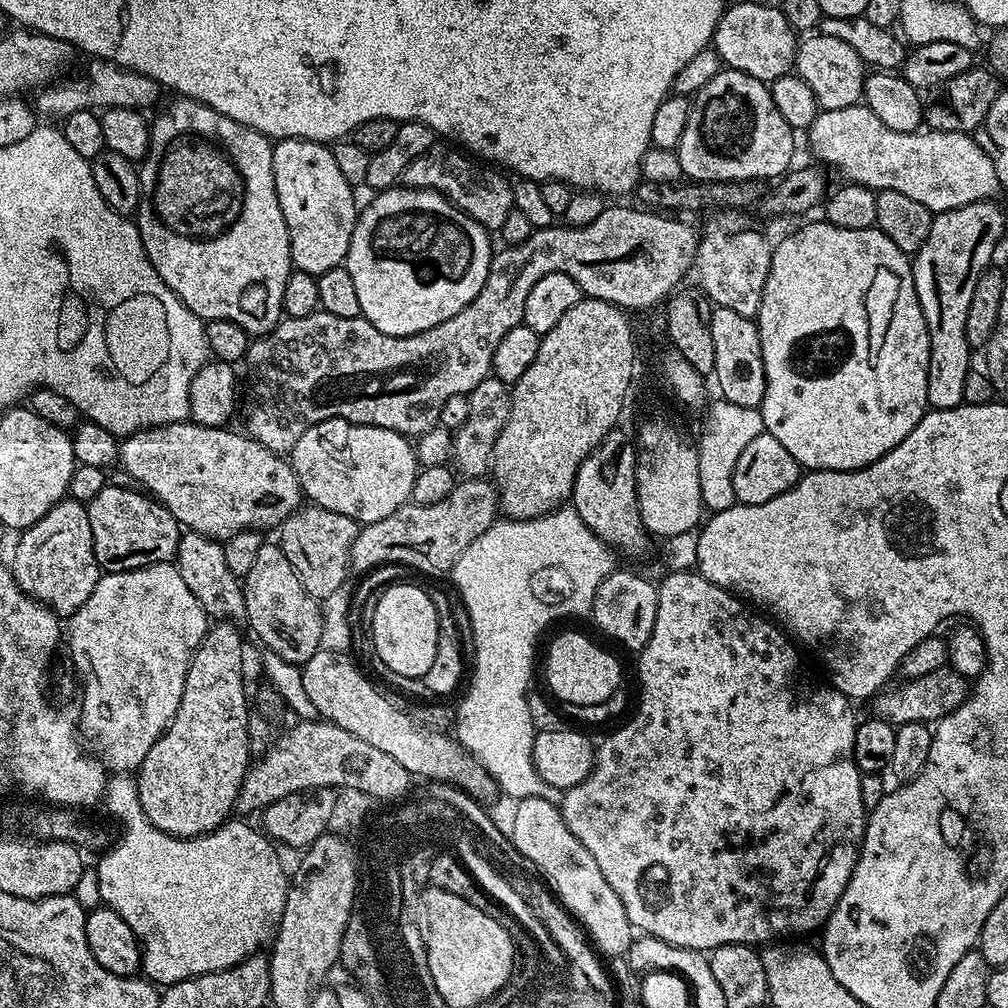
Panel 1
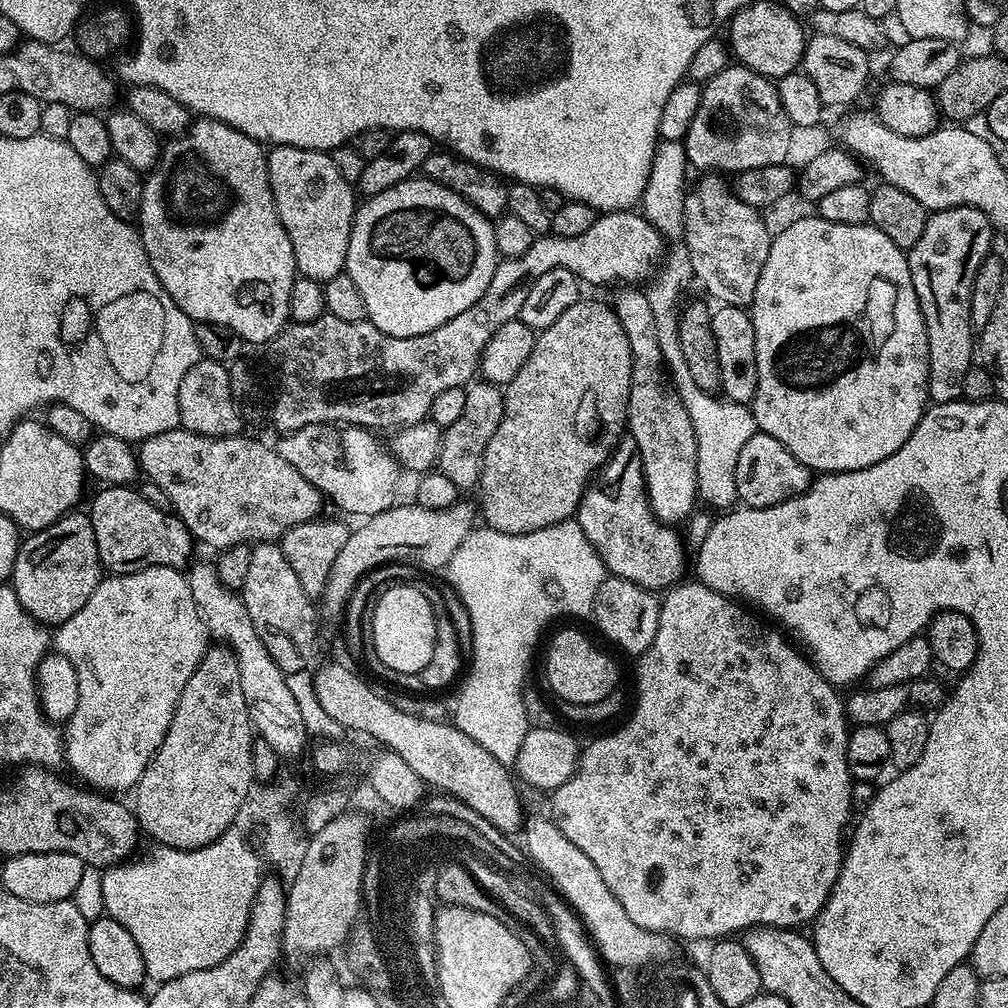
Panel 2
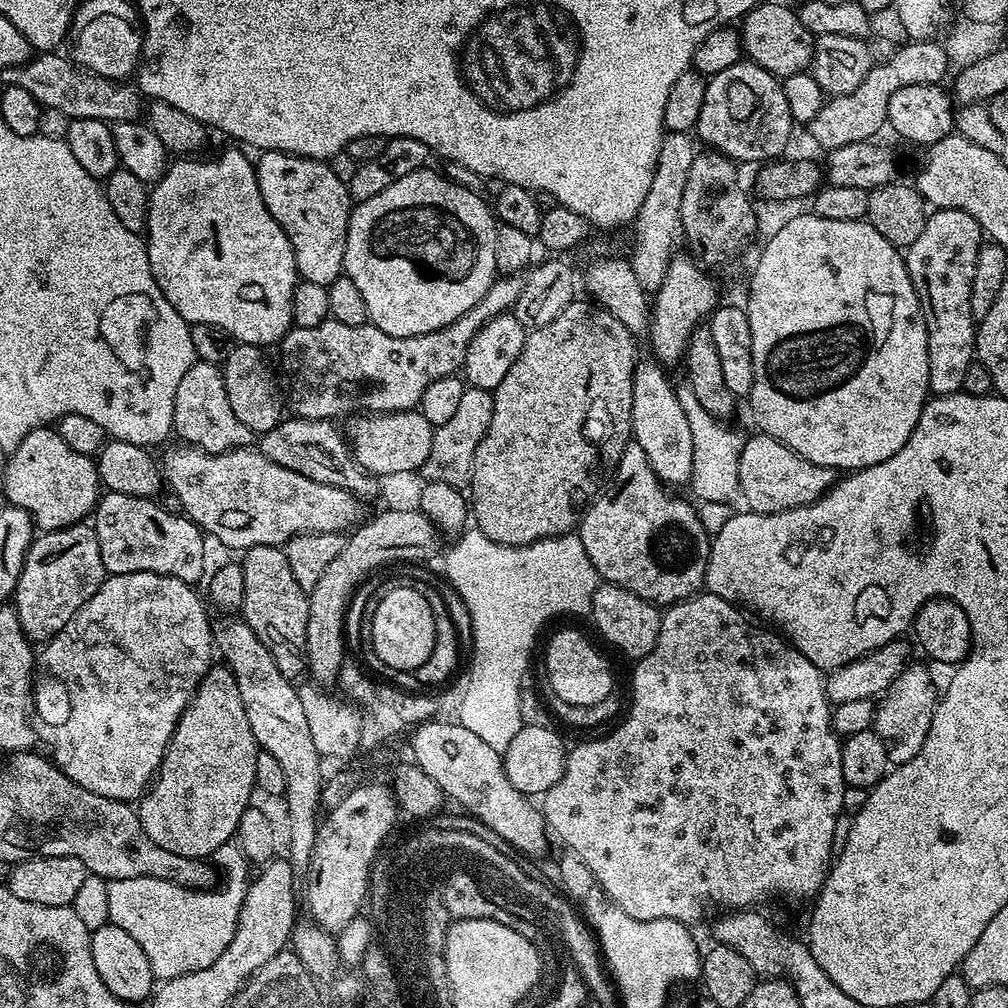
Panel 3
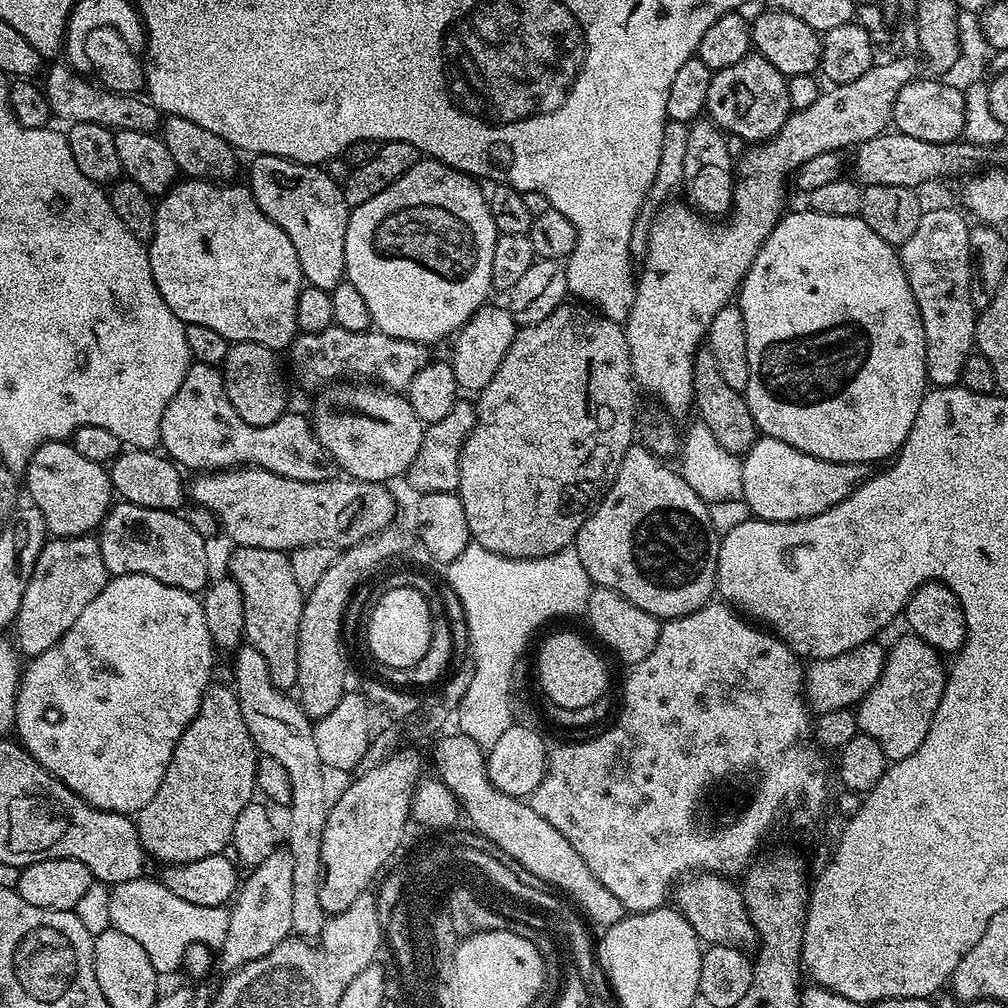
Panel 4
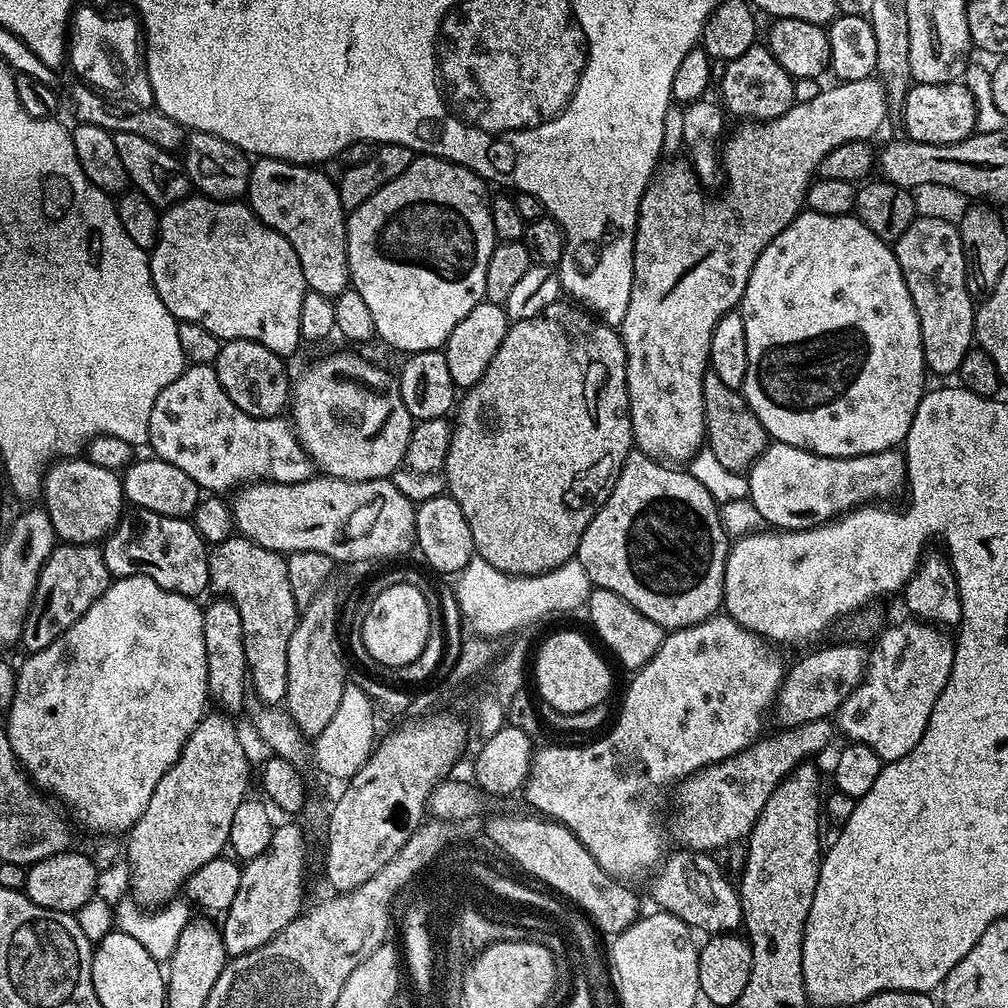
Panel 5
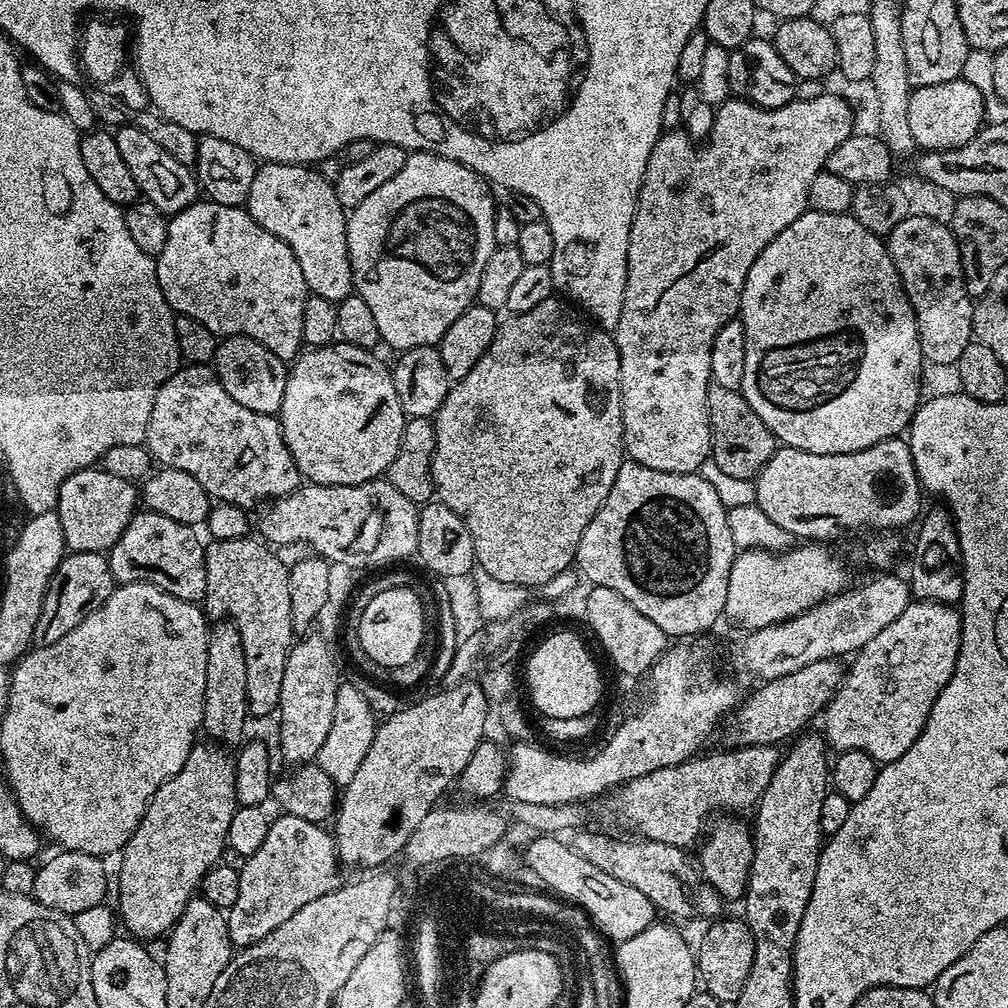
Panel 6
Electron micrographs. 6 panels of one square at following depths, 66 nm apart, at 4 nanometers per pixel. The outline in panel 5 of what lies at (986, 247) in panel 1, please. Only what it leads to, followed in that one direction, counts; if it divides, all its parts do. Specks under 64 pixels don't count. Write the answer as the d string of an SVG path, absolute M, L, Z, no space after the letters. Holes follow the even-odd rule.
M917 215L916 221L894 242L894 251L902 270L902 278L910 290L914 310L918 314L925 369L929 373L937 372L940 376L948 376L951 372L952 375L959 373L962 358L966 358L966 354L974 347L976 330L976 308L966 286L968 257L964 254L959 227L942 218Z

